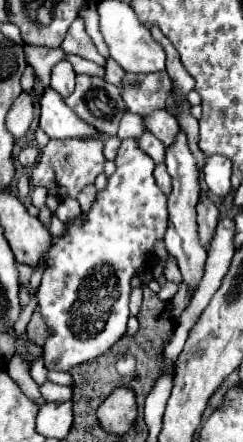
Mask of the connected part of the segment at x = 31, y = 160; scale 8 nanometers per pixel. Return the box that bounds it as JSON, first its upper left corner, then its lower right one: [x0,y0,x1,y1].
[17,146,41,168]

